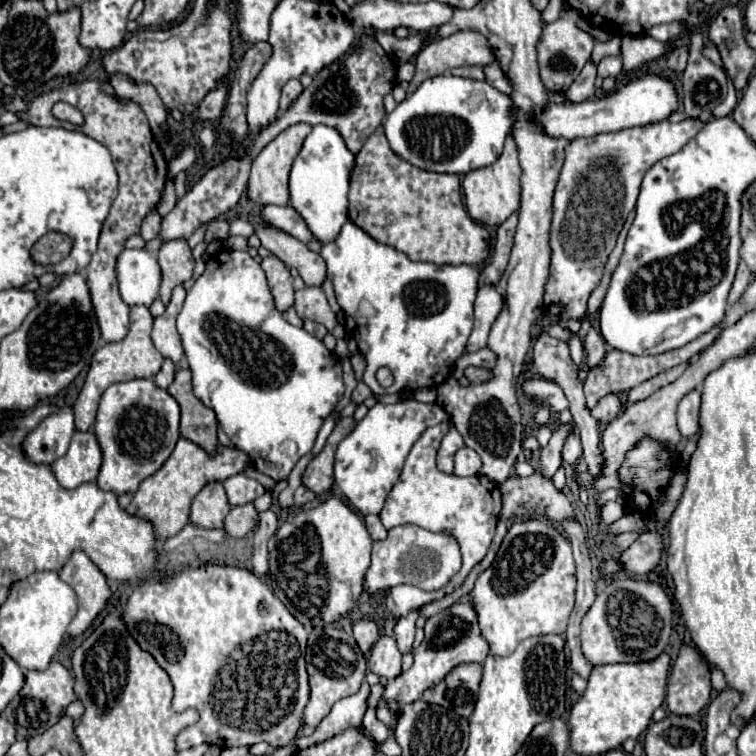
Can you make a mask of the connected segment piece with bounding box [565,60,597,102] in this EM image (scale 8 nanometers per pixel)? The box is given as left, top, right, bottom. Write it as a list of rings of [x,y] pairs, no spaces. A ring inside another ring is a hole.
[[[589,60],[587,66],[581,70],[579,78],[565,92],[567,98],[571,102],[585,102],[585,100],[593,98],[593,94],[595,94],[595,78],[597,78],[597,64]]]

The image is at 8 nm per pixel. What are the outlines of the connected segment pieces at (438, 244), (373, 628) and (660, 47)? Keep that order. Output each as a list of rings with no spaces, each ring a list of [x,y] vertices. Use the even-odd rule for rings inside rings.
[[[379,126],[355,156],[349,188],[349,218],[377,242],[397,248],[417,262],[483,264],[491,236],[465,210],[461,184],[455,174],[439,174],[413,166],[395,154]]]
[[[363,618],[353,626],[353,636],[363,652],[367,652],[379,638],[379,628],[373,618]]]
[[[627,34],[621,36],[621,58],[623,58],[623,70],[633,72],[641,64],[657,60],[665,52],[669,52],[669,44],[663,44],[659,40],[653,40],[647,34]]]

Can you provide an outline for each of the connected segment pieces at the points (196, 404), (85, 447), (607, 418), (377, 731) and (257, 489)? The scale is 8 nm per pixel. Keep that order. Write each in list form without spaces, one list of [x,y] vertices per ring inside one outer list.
[[[179,368],[167,392],[181,406],[181,436],[195,442],[209,456],[213,456],[219,448],[217,420],[215,420],[213,410],[203,406],[203,402],[195,398],[193,388],[191,388],[191,372],[187,368]]]
[[[91,430],[75,432],[67,454],[51,464],[51,470],[63,488],[77,488],[85,482],[93,482],[99,474],[99,468],[101,450]]]
[[[607,394],[603,396],[597,406],[591,410],[593,418],[599,422],[611,422],[617,414],[621,412],[621,400],[617,394]]]
[[[369,708],[369,710],[365,712],[363,726],[365,726],[365,730],[375,738],[375,742],[379,742],[379,744],[381,744],[381,742],[387,738],[387,726],[385,726],[383,722],[379,722],[379,720],[377,720],[377,716],[375,716],[375,710],[373,710],[373,708]]]
[[[235,474],[235,476],[227,478],[223,482],[223,486],[225,486],[225,492],[227,492],[227,498],[229,498],[231,506],[249,504],[255,498],[265,494],[265,488],[255,478],[247,478],[243,474]]]

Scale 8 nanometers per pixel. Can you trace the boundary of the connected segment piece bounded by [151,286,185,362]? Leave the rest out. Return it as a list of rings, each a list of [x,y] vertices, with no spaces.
[[[175,288],[173,290],[173,296],[171,296],[171,302],[167,304],[165,312],[161,316],[155,318],[153,322],[153,332],[151,332],[151,338],[153,338],[153,344],[155,348],[169,360],[173,362],[179,362],[181,356],[183,356],[183,346],[181,346],[181,336],[175,328],[175,318],[183,306],[183,300],[185,300],[185,288]]]

